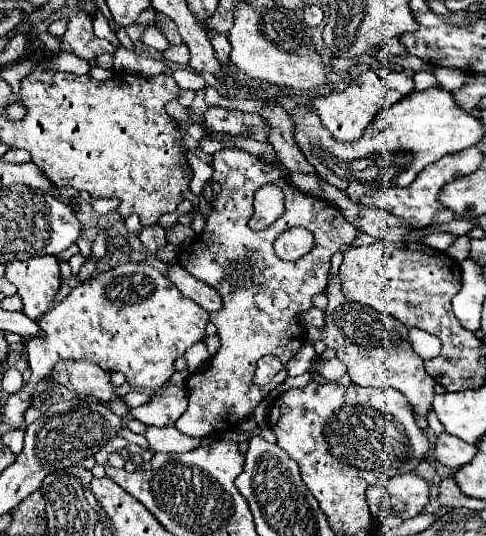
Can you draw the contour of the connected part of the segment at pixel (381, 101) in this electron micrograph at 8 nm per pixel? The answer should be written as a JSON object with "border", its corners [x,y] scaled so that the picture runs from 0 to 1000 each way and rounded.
{"border":[[[786,125],[774,131],[759,129],[747,138],[739,138],[739,146],[718,157],[718,164],[710,172],[677,172],[673,179],[656,179],[648,187],[636,187],[636,194],[648,198],[665,235],[681,246],[681,254],[698,265],[726,265],[743,254],[743,246],[755,239],[755,231],[767,224],[767,216],[776,209],[784,209],[788,201],[821,190],[825,183],[833,183],[833,175],[846,175],[854,168],[850,160],[850,146],[842,146],[829,134],[802,134]]]}

